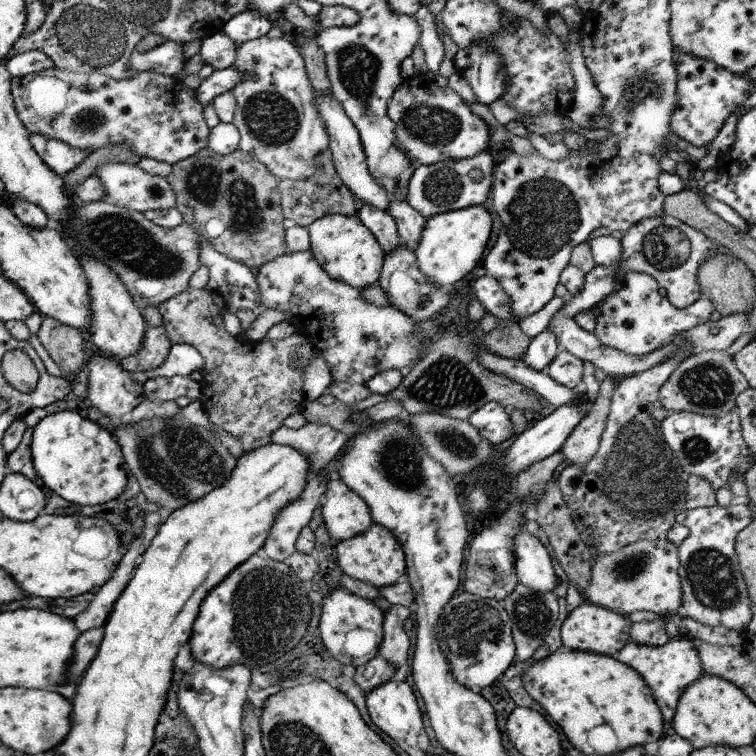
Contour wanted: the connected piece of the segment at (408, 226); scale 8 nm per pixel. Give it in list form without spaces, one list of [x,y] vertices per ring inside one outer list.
[[[390,199],[390,202],[387,212],[397,224],[401,242],[414,253],[418,248],[427,219],[414,210],[407,201],[400,202]]]

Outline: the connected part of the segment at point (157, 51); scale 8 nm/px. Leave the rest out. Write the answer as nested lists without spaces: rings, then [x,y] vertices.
[[[168,40],[151,51],[139,53],[134,50],[131,54],[131,67],[137,74],[154,71],[165,75],[178,75],[184,70],[187,61],[182,44]]]

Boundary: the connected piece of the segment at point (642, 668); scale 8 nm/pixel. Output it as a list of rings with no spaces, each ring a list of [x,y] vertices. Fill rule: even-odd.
[[[684,635],[679,638],[670,638],[666,644],[660,646],[641,646],[630,640],[624,648],[620,649],[620,652],[617,652],[616,657],[620,662],[635,668],[642,675],[646,684],[651,688],[665,721],[673,719],[679,696],[704,672],[697,647],[690,638]]]

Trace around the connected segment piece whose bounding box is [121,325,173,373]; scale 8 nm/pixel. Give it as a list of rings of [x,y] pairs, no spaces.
[[[148,325],[138,352],[123,358],[121,364],[131,373],[156,370],[167,359],[172,345],[163,326]]]

